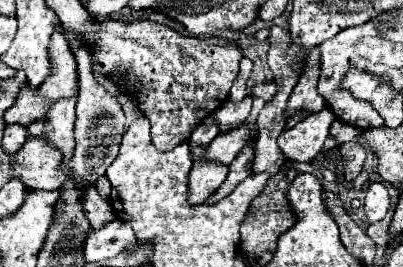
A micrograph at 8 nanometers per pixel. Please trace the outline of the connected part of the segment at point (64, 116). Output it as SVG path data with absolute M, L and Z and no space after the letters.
M77 96L55 100L51 104L47 116L43 116L43 120L37 120L35 124L31 124L27 128L27 132L31 136L43 136L51 144L55 144L55 148L59 148L63 152L61 170L67 168L67 164L71 160L73 146L75 146L75 142L73 142L73 124L75 124L76 101Z

